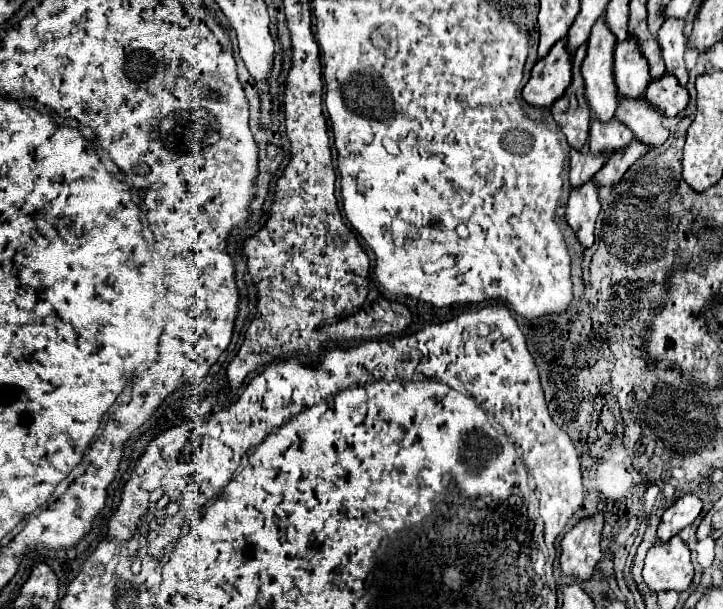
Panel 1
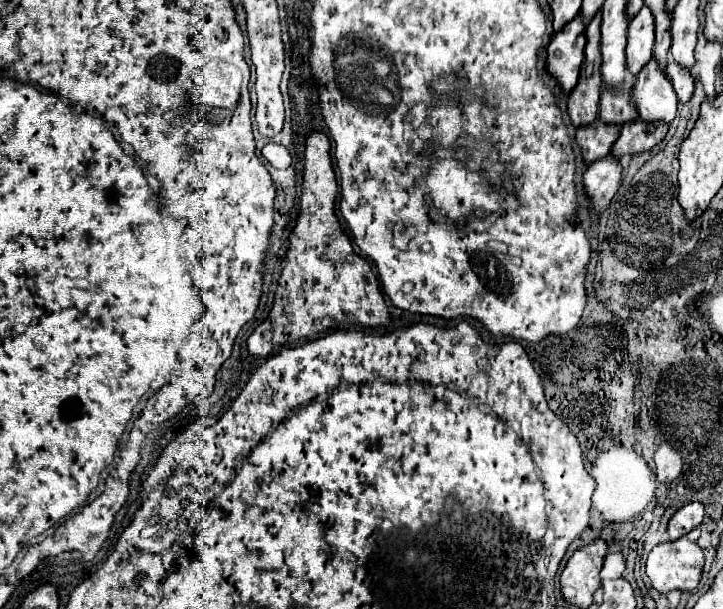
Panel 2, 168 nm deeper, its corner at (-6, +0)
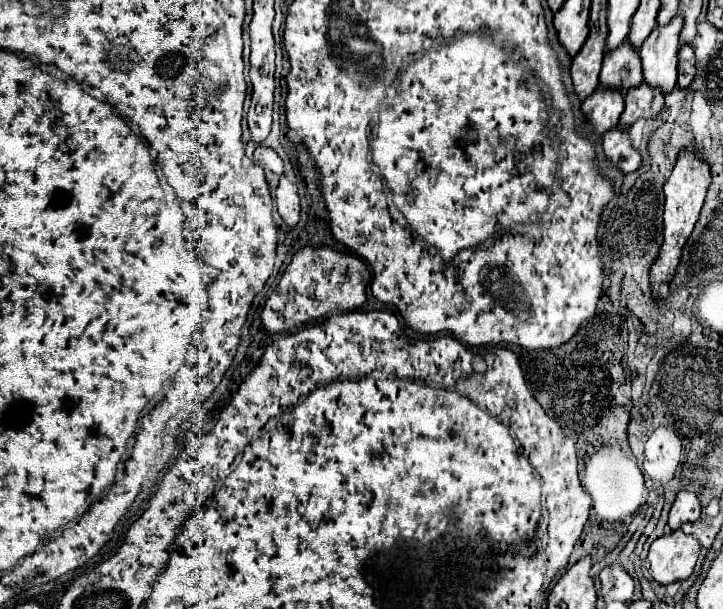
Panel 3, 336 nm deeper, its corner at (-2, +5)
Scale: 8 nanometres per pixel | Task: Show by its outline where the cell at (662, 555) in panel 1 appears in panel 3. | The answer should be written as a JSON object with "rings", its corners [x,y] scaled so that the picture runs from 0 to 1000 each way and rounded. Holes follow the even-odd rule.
{"rings":[[[932,870],[907,883],[896,906],[899,943],[913,959],[929,959],[949,952],[960,939],[960,926],[968,913],[968,890],[960,880]]]}

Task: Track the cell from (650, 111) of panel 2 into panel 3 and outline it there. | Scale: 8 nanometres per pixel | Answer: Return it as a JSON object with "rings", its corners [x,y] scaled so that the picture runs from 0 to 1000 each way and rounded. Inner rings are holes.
{"rings":[[[935,23],[921,43],[907,43],[885,76],[891,135],[916,144],[921,154],[935,141],[943,33],[943,23]]]}

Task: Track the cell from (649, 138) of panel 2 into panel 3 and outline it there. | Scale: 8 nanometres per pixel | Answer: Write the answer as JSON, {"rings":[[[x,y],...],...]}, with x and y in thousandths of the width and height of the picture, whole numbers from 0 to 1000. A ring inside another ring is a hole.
{"rings":[[[885,138],[871,144],[863,158],[866,177],[858,190],[858,204],[877,204],[882,194],[902,194],[918,177],[918,154],[913,144],[902,144],[896,138]]]}

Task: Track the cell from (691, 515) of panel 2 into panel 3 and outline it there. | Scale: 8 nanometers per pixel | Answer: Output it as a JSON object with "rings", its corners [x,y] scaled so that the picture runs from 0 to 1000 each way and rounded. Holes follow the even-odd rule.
{"rings":[[[941,805],[935,811],[935,821],[927,834],[927,847],[924,847],[924,864],[929,870],[938,870],[946,857],[963,857],[968,851],[968,821],[960,808],[952,805]]]}

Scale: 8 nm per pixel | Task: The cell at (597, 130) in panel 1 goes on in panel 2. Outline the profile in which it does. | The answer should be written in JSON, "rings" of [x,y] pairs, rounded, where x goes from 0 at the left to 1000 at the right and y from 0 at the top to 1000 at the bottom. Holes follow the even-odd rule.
{"rings":[[[838,143],[833,146],[827,199],[858,209],[858,205],[880,199],[880,195],[882,195],[882,189],[877,186],[877,176],[871,172],[871,149],[844,153],[844,146],[838,146]]]}

